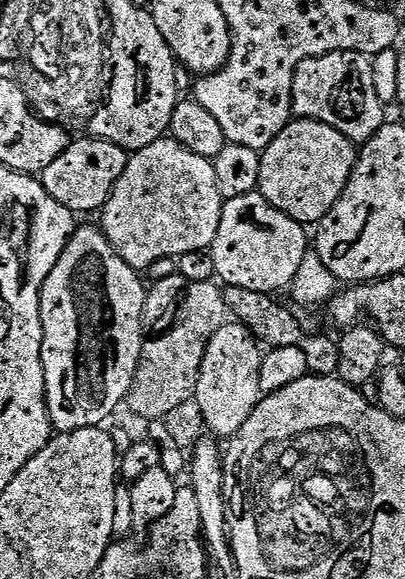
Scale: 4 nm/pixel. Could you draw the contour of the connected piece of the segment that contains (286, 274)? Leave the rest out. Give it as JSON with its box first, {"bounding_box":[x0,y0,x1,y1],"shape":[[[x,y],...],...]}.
{"bounding_box":[211,191,311,294],"shape":[[[260,191],[224,201],[219,230],[211,249],[215,273],[231,287],[270,294],[279,293],[280,288],[288,289],[299,270],[299,262],[303,262],[311,248],[310,237],[308,240],[305,232],[306,229],[298,220],[292,220],[268,204]]]}

